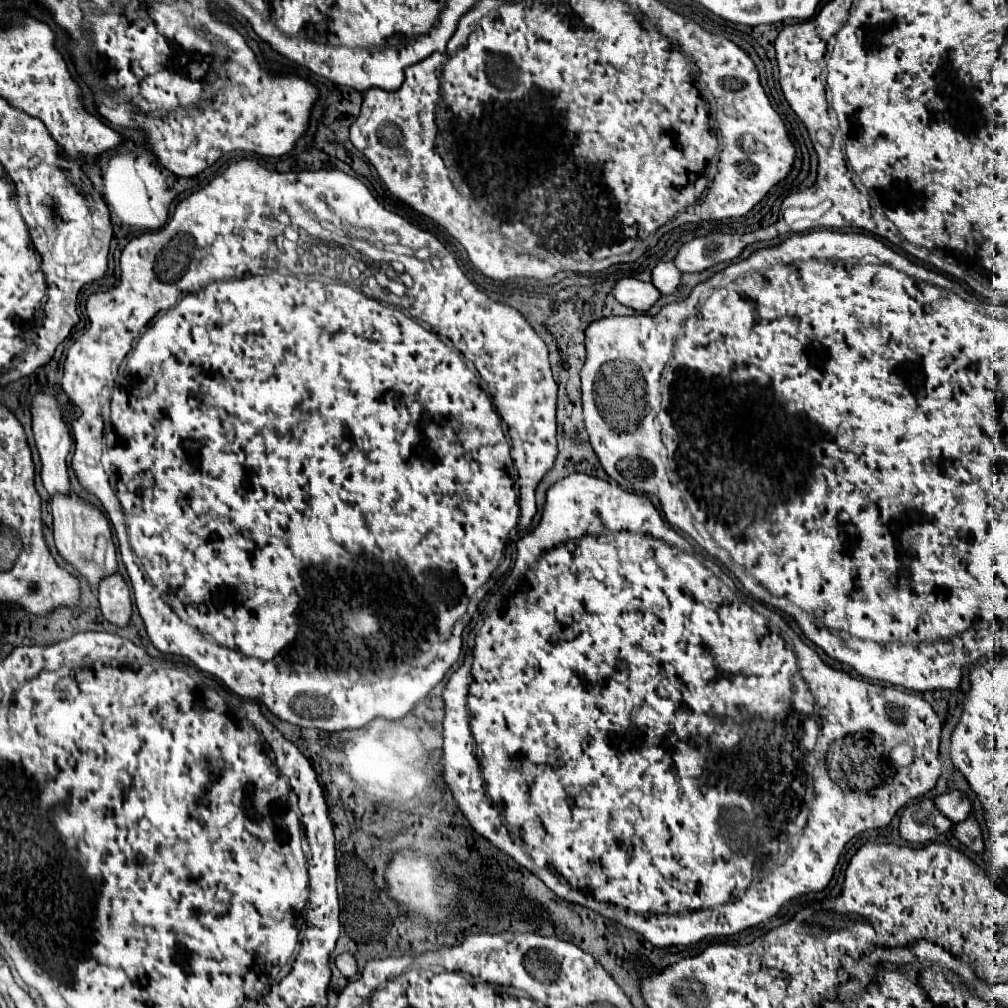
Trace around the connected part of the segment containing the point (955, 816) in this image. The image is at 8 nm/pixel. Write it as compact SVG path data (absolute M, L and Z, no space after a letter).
M949 791L949 793L937 795L935 797L935 805L953 823L959 823L959 821L967 819L967 815L971 813L971 801L969 801L969 797L965 793L959 793L959 791Z

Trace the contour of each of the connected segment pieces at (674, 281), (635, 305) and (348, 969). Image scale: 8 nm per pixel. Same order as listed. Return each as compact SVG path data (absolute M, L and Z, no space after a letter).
M659 263L653 273L651 273L651 283L663 293L663 295L669 295L677 289L679 285L679 279L681 279L681 271L675 269L673 263Z
M635 277L619 279L611 293L621 305L627 305L635 311L647 311L661 297L661 293L651 283L639 281Z
M341 953L337 959L335 959L335 965L339 967L339 971L345 975L345 977L355 977L357 975L357 961L351 953Z

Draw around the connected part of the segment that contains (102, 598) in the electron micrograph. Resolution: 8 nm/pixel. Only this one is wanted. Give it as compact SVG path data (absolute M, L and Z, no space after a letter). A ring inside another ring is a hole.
M111 573L99 581L97 587L99 605L109 623L119 627L129 623L131 617L131 595L121 573Z

